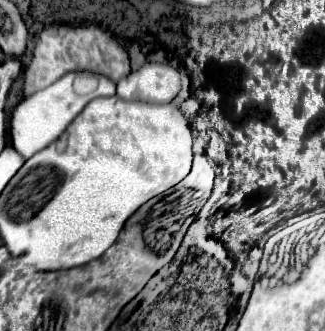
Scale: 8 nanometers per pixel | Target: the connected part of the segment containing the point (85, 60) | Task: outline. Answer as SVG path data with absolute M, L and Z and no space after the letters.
M67 25L55 27L55 29L45 29L39 37L39 43L33 51L33 59L29 67L25 69L25 87L23 93L31 95L37 89L45 89L53 81L61 79L65 73L71 71L91 71L109 77L111 81L119 81L121 77L127 77L131 73L129 69L129 55L127 51L101 27L87 25L87 27L77 27L71 29Z

